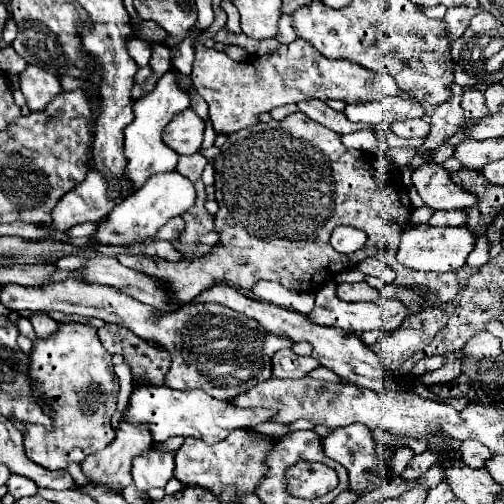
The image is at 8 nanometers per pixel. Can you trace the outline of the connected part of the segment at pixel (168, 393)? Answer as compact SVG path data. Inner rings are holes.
M164 385L138 387L132 391L124 417L132 423L152 425L152 439L164 443L168 437L196 437L208 445L214 445L228 437L234 429L254 429L264 421L272 421L276 413L272 409L242 409L228 401L218 401L202 389L170 389Z

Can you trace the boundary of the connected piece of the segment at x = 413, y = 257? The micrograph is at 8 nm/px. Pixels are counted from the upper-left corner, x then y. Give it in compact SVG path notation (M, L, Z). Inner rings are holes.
M412 225L412 229L404 229L402 233L402 243L400 243L400 249L396 253L396 259L400 265L404 267L410 267L410 269L416 269L416 271L436 271L436 273L442 273L442 271L456 271L460 269L464 263L466 263L466 257L470 255L470 251L474 251L476 247L476 235L466 227L432 227L432 225Z

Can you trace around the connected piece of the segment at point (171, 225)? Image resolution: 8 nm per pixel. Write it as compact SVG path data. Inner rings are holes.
M172 217L166 225L158 229L158 233L152 239L146 239L142 243L152 243L152 241L176 241L184 231L184 221L182 217Z

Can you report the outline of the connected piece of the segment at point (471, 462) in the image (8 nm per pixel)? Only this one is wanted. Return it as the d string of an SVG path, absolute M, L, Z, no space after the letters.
M464 441L460 447L460 453L462 453L462 461L474 469L484 469L486 461L494 457L492 451L478 441Z

